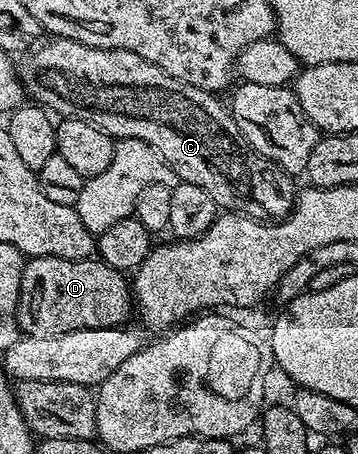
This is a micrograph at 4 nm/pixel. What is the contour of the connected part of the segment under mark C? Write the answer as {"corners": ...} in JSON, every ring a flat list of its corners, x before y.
{"corners":[[53,37,48,41,52,42,41,41,18,62,20,82,33,103,60,118,86,120,113,140,142,140,160,155,179,181,206,188,221,211,247,214,257,220,283,220,292,213,298,197,298,186,292,183,295,182,293,175,287,174,271,158,250,152,248,141,242,136,231,109,225,103,223,106,215,93,194,88,129,50,100,50,97,46,87,46,69,38]]}

